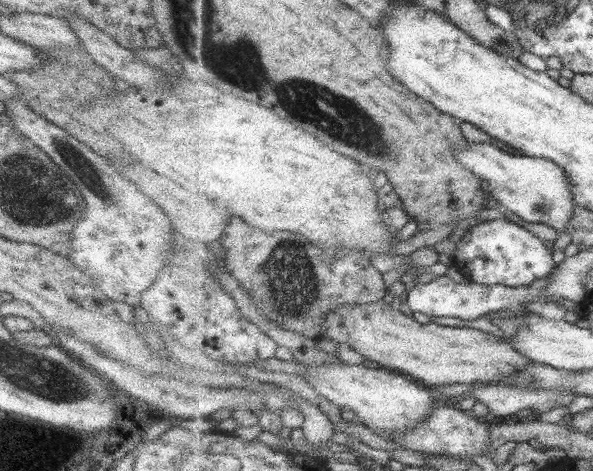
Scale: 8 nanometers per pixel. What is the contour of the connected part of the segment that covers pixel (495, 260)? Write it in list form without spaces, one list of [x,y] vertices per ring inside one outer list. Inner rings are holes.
[[[500,218],[500,220],[476,223],[473,227],[469,227],[465,235],[457,241],[452,260],[456,260],[458,270],[462,272],[467,281],[483,285],[506,285],[516,288],[519,286],[528,286],[535,280],[545,279],[550,276],[557,267],[554,263],[554,258],[552,258],[553,250],[550,245],[550,243],[536,238],[526,228],[514,224],[514,222],[506,220],[506,218]]]

